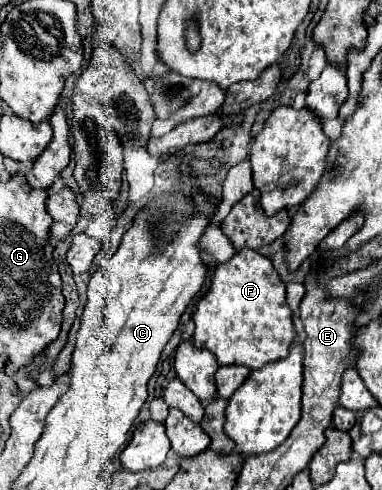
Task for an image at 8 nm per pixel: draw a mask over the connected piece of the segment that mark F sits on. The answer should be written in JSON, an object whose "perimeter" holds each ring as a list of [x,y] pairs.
{"perimeter":[[[249,248],[239,250],[229,262],[217,266],[209,292],[195,306],[193,320],[195,320],[193,344],[197,348],[205,348],[213,352],[221,366],[243,364],[251,370],[259,370],[265,364],[285,358],[287,352],[291,350],[291,344],[297,340],[297,332],[293,326],[293,312],[287,304],[285,284],[281,282],[271,260],[263,256],[261,252],[249,250]]]}

